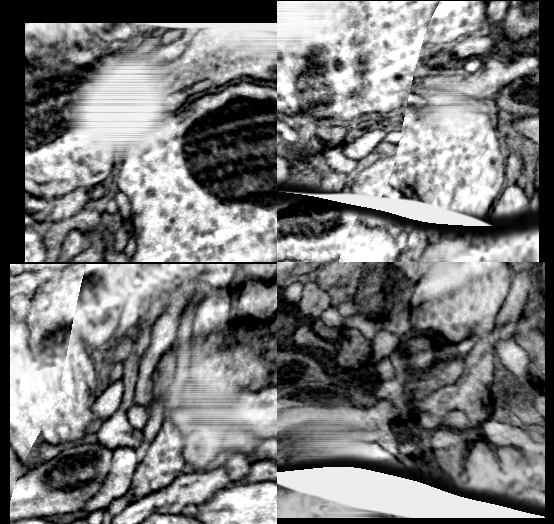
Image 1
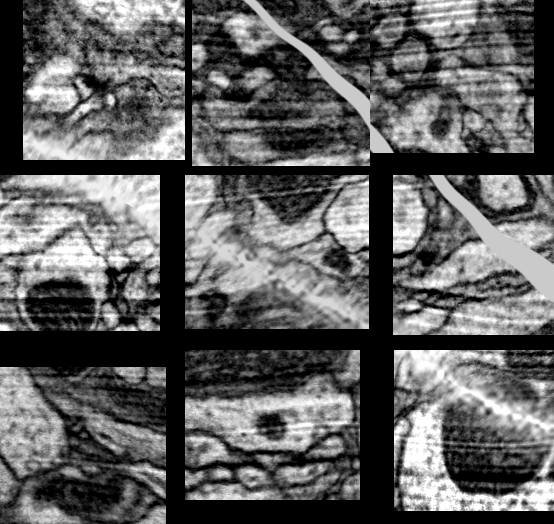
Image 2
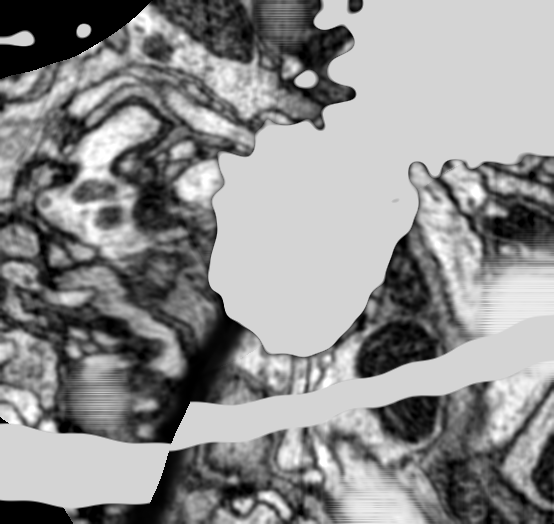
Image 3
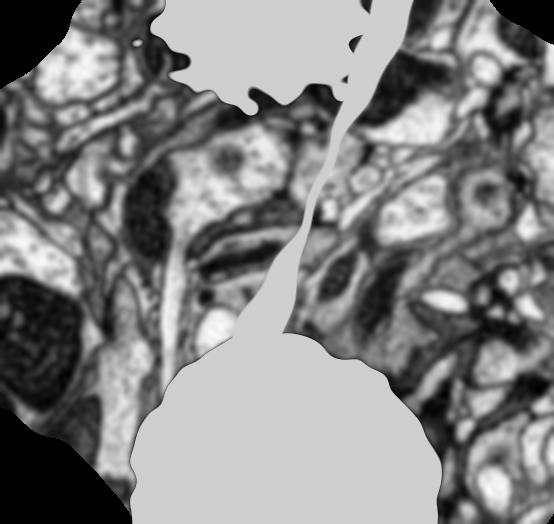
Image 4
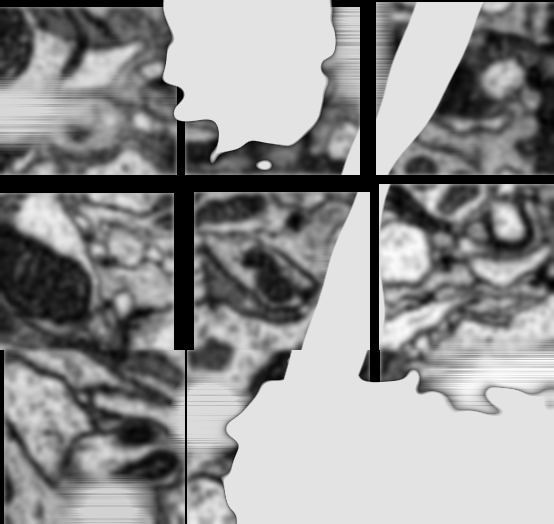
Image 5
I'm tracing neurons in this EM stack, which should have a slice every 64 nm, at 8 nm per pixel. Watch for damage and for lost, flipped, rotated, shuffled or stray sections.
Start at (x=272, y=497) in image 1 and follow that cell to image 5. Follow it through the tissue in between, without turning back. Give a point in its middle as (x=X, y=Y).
(x=210, y=518)

